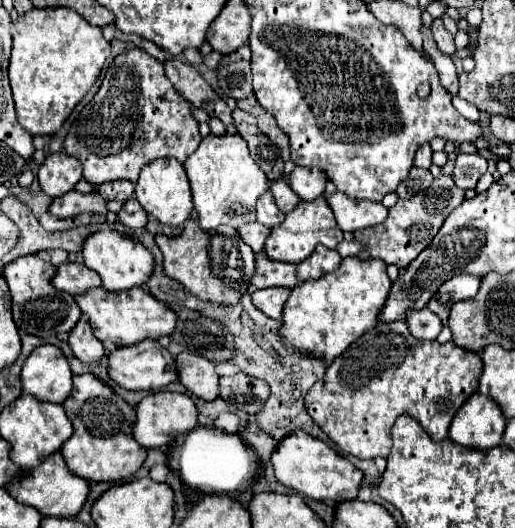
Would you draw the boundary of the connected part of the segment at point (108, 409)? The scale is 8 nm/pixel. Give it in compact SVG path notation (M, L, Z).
M91 373L73 377L73 391L67 399L67 417L73 423L73 437L63 445L61 455L67 467L87 481L127 481L143 465L147 451L133 439L135 409L109 385Z

